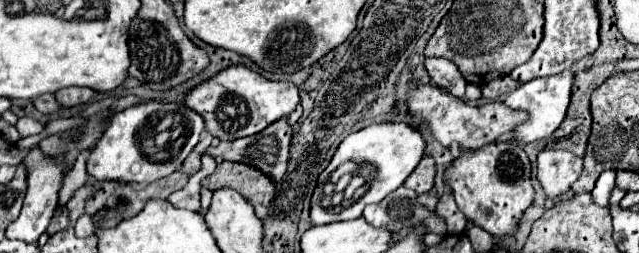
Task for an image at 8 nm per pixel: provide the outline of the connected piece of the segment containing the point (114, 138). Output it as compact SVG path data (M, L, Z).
M133 105L125 111L119 111L113 115L111 123L107 125L103 137L95 143L95 149L91 151L87 159L87 171L91 177L99 181L131 181L139 185L153 183L173 171L177 171L183 163L183 159L171 159L165 163L153 163L141 153L141 143L139 143L139 105Z

